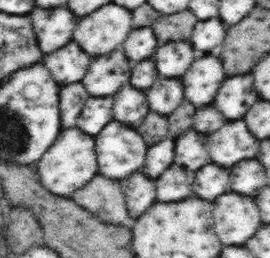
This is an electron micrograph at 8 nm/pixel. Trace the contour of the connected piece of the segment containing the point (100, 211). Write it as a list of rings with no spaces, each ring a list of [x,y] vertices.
[[[95,176],[83,188],[76,190],[71,199],[105,224],[125,224],[129,218],[119,180]]]

